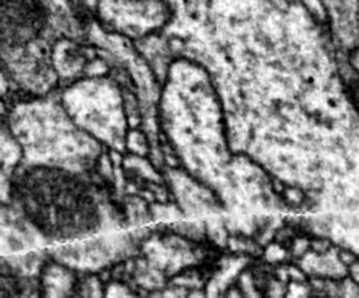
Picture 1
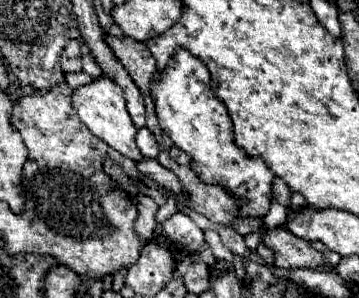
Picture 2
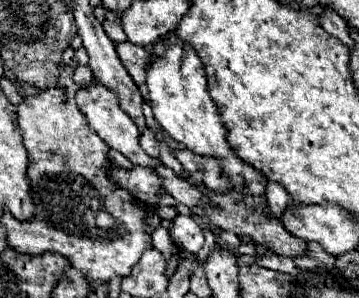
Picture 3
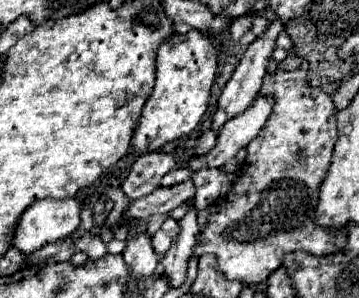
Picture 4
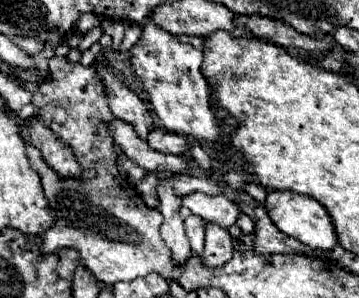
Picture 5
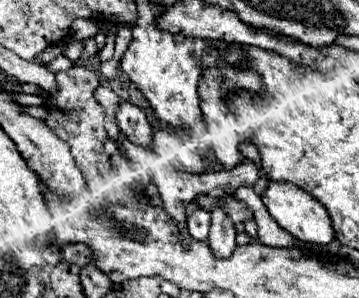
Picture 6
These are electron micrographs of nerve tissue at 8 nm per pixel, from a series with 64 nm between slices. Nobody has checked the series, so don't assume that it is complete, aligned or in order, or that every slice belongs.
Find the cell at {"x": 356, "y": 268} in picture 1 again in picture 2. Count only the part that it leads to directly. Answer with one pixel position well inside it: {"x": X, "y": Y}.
{"x": 352, "y": 268}

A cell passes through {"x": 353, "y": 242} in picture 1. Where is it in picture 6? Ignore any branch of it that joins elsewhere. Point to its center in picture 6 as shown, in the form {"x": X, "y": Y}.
{"x": 293, "y": 210}

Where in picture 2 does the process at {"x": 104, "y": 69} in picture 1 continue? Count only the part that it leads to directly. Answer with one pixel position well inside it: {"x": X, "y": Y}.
{"x": 89, "y": 66}

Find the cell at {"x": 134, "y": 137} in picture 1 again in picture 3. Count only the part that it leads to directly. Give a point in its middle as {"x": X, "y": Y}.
{"x": 149, "y": 144}

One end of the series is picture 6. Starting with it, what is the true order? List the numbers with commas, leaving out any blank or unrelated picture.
6, 5, 4, 3, 2, 1

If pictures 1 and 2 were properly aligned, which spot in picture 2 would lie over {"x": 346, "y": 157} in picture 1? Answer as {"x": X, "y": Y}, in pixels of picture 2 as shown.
{"x": 352, "y": 156}

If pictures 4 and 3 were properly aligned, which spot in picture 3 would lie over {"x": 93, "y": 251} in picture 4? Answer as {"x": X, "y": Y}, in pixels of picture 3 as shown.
{"x": 265, "y": 251}

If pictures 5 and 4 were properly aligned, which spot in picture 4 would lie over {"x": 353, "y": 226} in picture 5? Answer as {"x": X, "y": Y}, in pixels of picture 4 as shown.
{"x": 5, "y": 226}

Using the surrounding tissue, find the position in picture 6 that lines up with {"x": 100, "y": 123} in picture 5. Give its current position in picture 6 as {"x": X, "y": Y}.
{"x": 95, "y": 125}

